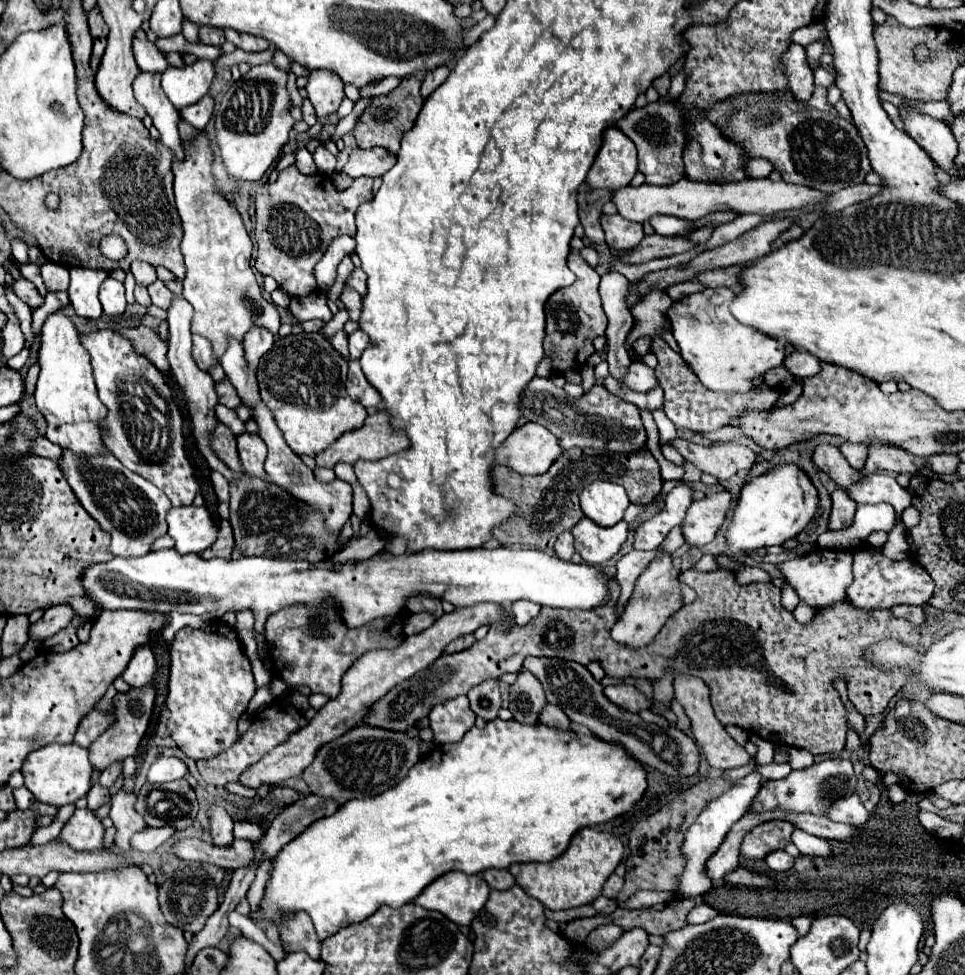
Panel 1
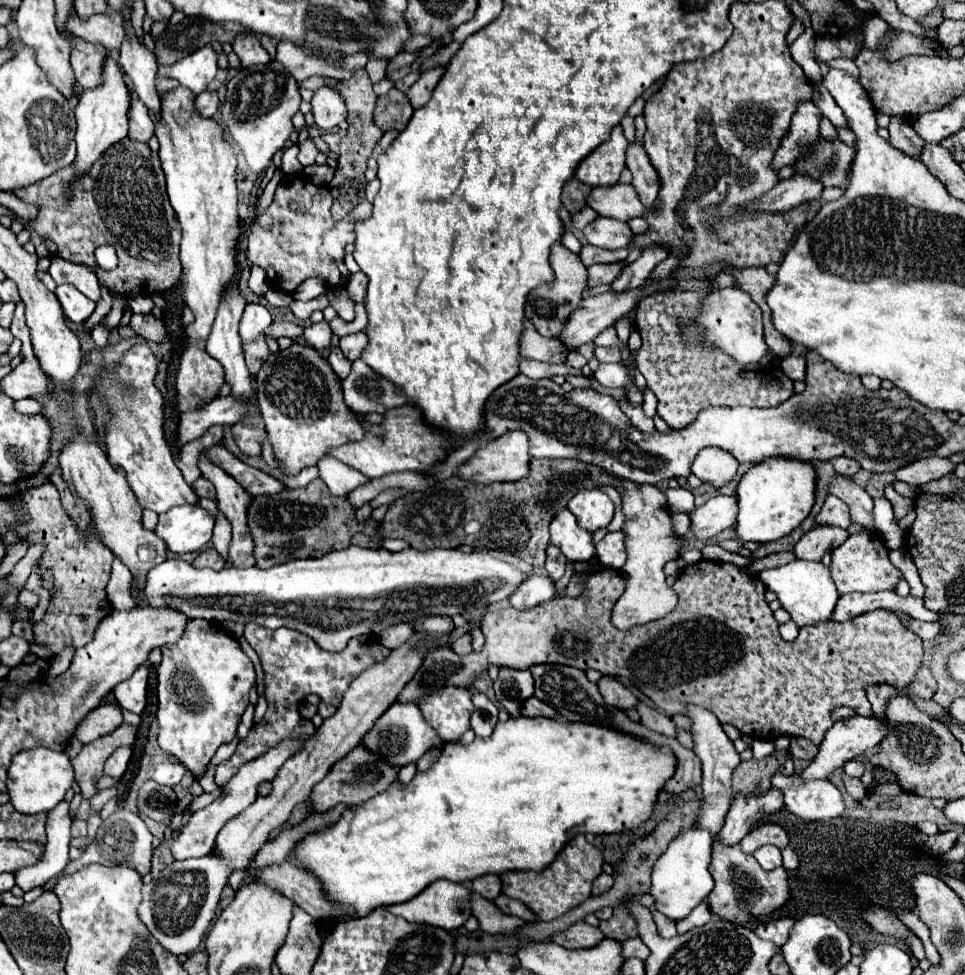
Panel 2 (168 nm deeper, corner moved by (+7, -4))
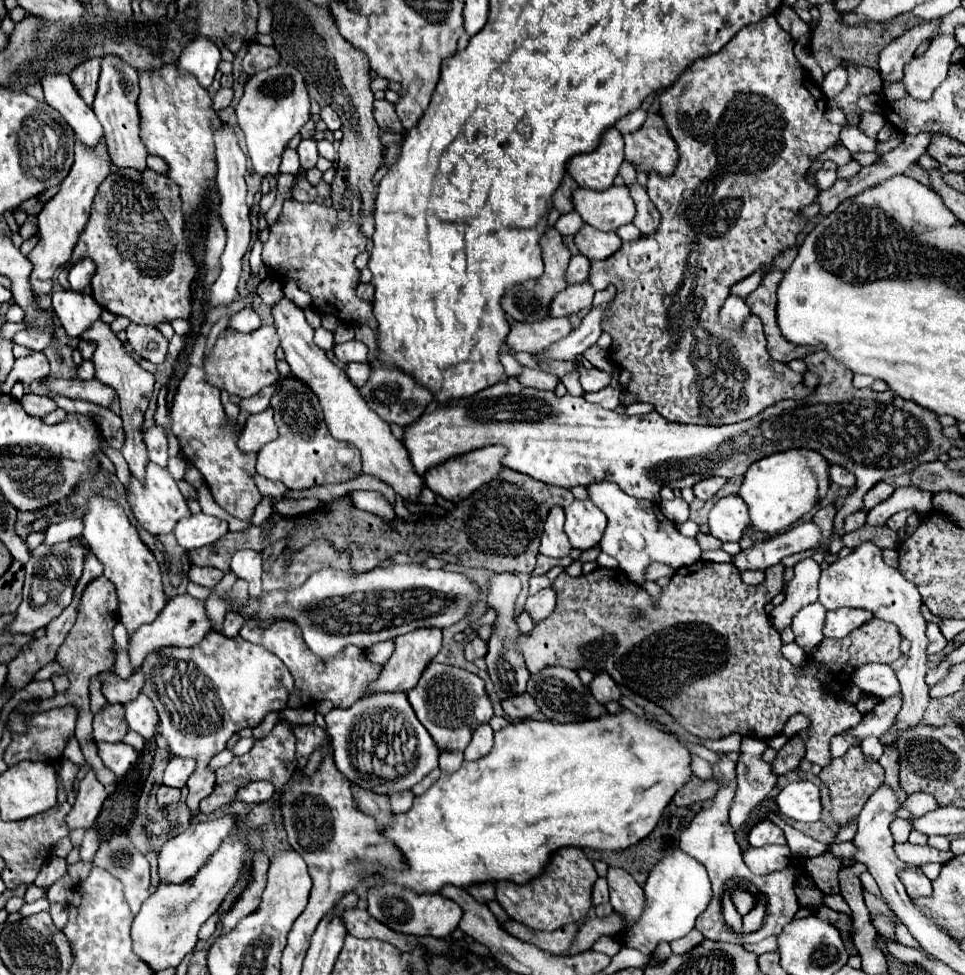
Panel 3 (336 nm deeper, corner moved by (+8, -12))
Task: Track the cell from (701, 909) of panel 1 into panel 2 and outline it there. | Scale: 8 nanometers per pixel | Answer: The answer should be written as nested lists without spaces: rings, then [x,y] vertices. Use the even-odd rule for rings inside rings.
[[[701,903],[701,905],[697,905],[697,907],[693,909],[693,913],[691,913],[687,919],[683,919],[683,921],[677,923],[677,931],[679,931],[679,933],[687,933],[687,931],[691,931],[691,929],[695,929],[695,927],[701,927],[701,925],[709,923],[711,919],[713,919],[713,915],[711,915],[711,911],[707,909],[707,903]]]

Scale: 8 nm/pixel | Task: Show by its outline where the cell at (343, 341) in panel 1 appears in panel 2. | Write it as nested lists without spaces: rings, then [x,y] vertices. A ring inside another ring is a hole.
[[[333,347],[333,351],[331,351],[331,355],[329,355],[327,361],[331,363],[331,367],[333,367],[333,371],[337,373],[337,377],[345,379],[345,377],[349,375],[349,371],[351,371],[351,363],[349,363],[349,359],[341,353],[339,347]]]

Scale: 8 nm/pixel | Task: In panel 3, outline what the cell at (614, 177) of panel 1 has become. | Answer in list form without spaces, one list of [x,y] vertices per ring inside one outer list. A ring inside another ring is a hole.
[[[612,129],[602,137],[598,149],[572,157],[572,161],[568,161],[568,173],[580,187],[604,191],[612,187],[622,161],[624,137],[618,129]]]

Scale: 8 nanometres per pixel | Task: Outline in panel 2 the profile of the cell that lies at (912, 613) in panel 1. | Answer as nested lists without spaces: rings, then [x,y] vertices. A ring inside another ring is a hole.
[[[911,621],[909,623],[909,629],[913,631],[913,633],[917,633],[923,641],[933,641],[937,635],[939,635],[939,629],[941,629],[941,625],[939,623],[925,623],[925,621]]]

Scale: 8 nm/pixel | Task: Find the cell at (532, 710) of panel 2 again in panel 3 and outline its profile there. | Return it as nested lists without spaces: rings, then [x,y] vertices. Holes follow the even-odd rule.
[[[524,693],[520,697],[510,697],[508,701],[502,701],[502,709],[512,719],[526,719],[526,717],[532,717],[540,711],[528,693]]]

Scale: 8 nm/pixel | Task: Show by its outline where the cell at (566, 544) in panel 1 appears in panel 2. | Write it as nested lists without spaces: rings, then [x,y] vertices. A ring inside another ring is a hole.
[[[549,545],[549,547],[547,547],[547,561],[545,561],[545,569],[547,569],[547,575],[549,575],[549,579],[551,579],[553,583],[555,583],[555,581],[559,581],[559,579],[563,577],[563,573],[565,573],[565,563],[567,563],[565,555],[563,555],[557,547]]]

